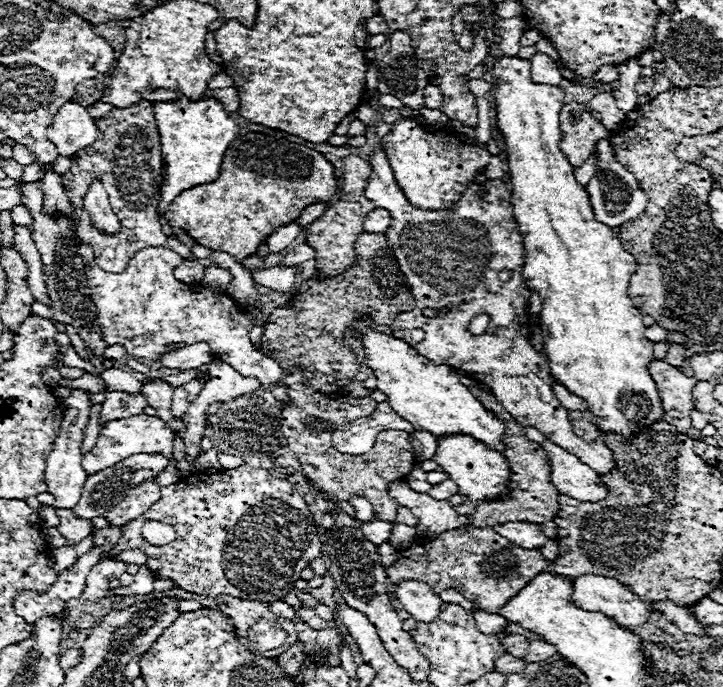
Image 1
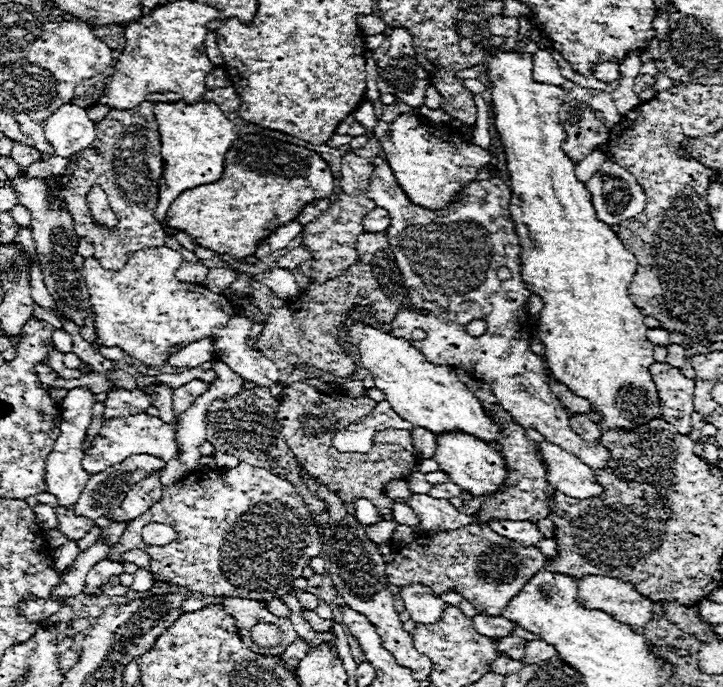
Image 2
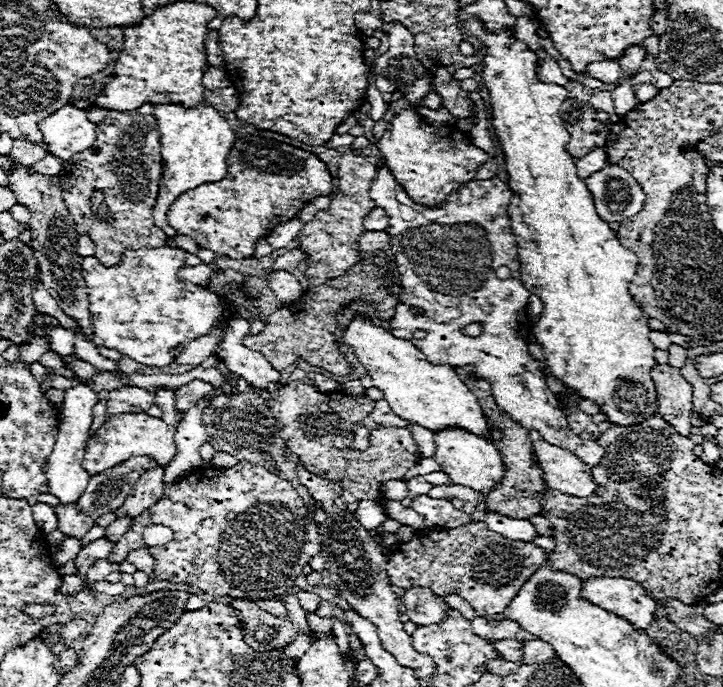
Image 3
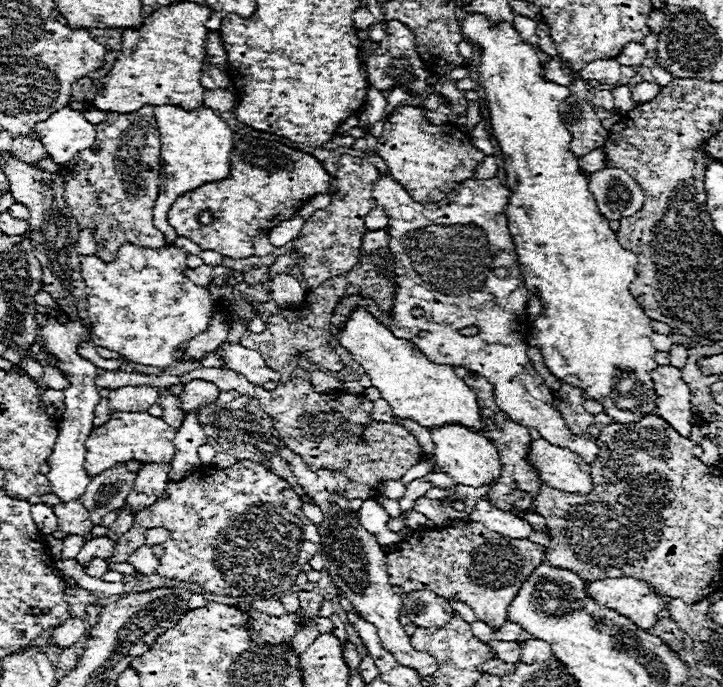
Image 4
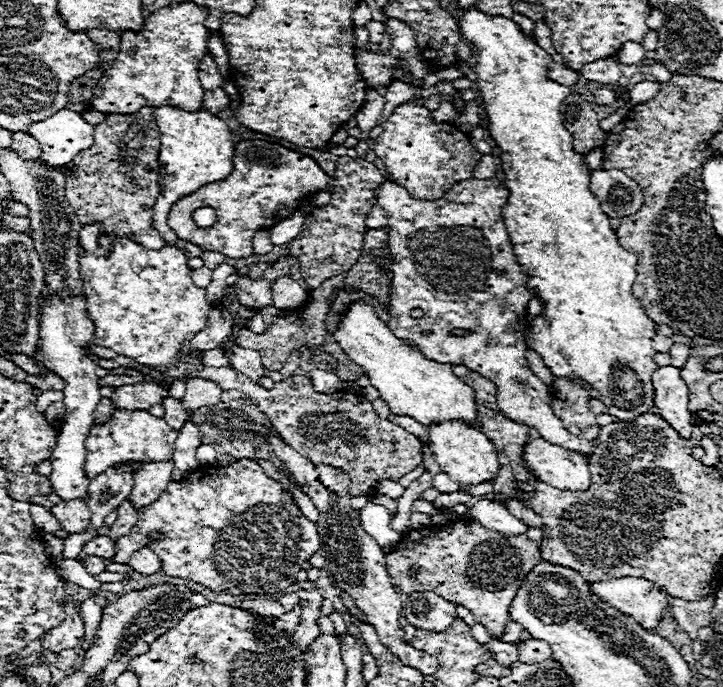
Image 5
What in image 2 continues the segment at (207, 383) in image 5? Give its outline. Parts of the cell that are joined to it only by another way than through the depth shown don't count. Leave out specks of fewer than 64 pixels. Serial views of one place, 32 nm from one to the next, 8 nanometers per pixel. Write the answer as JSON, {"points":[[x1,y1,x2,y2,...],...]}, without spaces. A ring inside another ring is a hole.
{"points":[[192,380,180,388,174,390,174,412,182,414,184,410,188,410,192,406,192,402,202,396,208,390,208,384,202,380]]}

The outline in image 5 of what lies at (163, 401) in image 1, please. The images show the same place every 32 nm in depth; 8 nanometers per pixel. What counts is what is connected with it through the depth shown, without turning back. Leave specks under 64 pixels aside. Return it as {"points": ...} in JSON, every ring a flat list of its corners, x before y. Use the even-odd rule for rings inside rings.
{"points":[[166,398,166,400,162,402,162,406,164,406,164,420,166,420,168,426,172,426,174,430,180,430,180,428,188,422,190,414,188,414,188,410,182,408,182,404,180,404,178,400]]}

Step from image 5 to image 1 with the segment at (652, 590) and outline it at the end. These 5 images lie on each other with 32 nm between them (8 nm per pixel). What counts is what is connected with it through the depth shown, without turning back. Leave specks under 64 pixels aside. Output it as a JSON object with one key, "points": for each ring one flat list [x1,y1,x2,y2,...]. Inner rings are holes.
{"points":[[580,576,574,578,574,598,576,606,584,610,600,610,622,626,642,626,652,614,650,602,636,596,628,586,620,584,616,578,606,576]]}

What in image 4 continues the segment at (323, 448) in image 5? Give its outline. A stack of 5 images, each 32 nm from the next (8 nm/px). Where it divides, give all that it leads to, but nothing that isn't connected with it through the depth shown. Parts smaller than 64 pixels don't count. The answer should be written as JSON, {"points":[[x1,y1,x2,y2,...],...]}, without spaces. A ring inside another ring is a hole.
{"points":[[196,368,184,376,154,376,154,374,130,374,130,372,106,372,98,376,98,390,100,388,120,388,126,384,154,384,160,388,170,388,174,384,188,384,192,378,204,378,220,386,220,390,238,390,250,398,260,400,264,412,276,422,274,428,278,430,280,438,290,450,304,456,312,470,320,466,330,470,340,470,348,474,350,488,346,490,346,498,376,498,378,484,384,480,400,480,412,466,422,462,422,452,418,440,402,426,390,422,374,422,372,420,372,402,364,396,354,394,320,394,306,378,294,378,288,382,276,384,274,390,266,390,248,382,242,374,228,370,228,368]]}

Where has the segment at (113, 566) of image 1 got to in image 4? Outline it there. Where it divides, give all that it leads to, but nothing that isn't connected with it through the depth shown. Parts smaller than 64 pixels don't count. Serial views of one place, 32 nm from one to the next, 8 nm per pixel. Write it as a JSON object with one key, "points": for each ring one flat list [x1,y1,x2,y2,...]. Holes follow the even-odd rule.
{"points":[[92,558,92,560,88,562,86,574,90,574,92,578,100,578,104,572,108,572,108,564,106,564,102,558]]}

